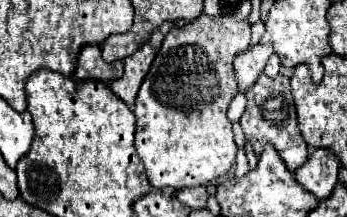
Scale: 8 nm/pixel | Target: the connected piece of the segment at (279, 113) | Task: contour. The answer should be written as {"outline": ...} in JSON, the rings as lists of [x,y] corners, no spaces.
{"outline":[[[261,74],[257,84],[245,96],[247,96],[247,110],[241,118],[241,128],[245,132],[247,142],[253,146],[255,156],[259,156],[263,152],[263,148],[267,144],[271,144],[279,152],[281,160],[285,162],[285,166],[291,172],[297,170],[299,166],[303,166],[303,162],[307,162],[309,148],[297,128],[293,96],[289,92],[289,78],[285,78],[285,76],[267,78],[265,74]]]}

